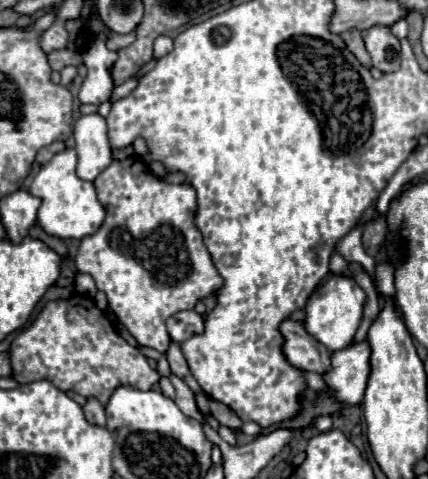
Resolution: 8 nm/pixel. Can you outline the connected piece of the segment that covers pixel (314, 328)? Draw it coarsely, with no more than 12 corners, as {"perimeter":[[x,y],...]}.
{"perimeter":[[330,277],[306,303],[306,331],[330,351],[348,347],[366,293]]}

